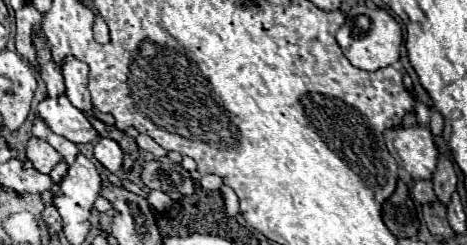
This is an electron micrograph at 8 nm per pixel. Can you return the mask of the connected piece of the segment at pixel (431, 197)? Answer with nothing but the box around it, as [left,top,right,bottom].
[412,181,436,203]

